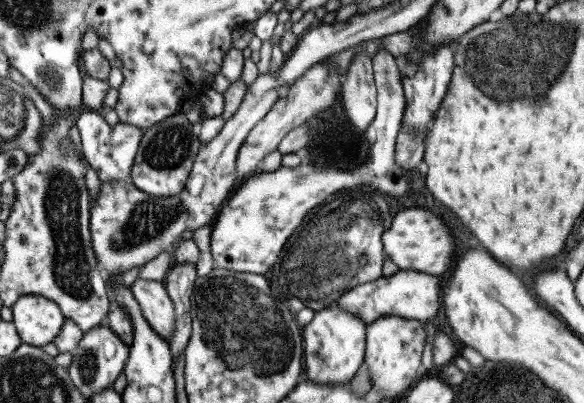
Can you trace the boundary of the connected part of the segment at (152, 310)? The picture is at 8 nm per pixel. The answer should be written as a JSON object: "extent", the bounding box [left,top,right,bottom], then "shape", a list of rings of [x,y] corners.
{"extent":[129,278,174,342],"shape":[[[135,278],[129,288],[142,316],[166,342],[174,326],[173,304],[162,281]]]}

